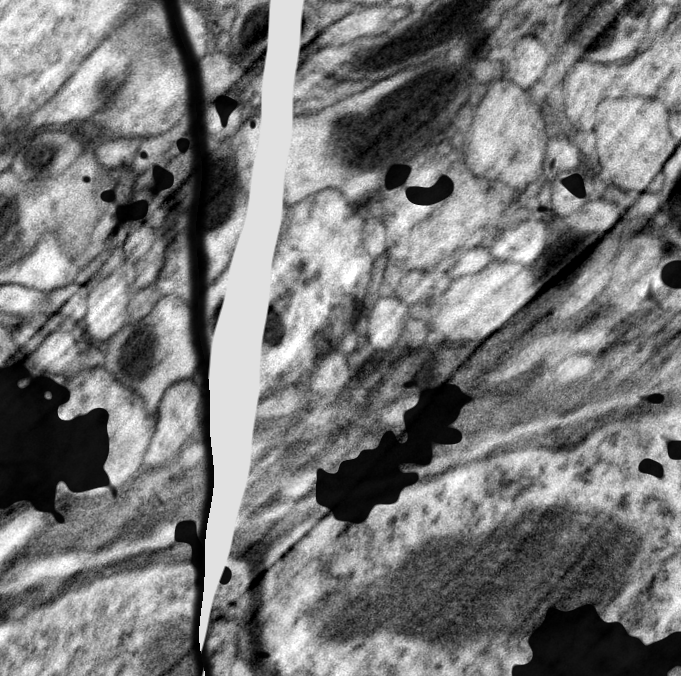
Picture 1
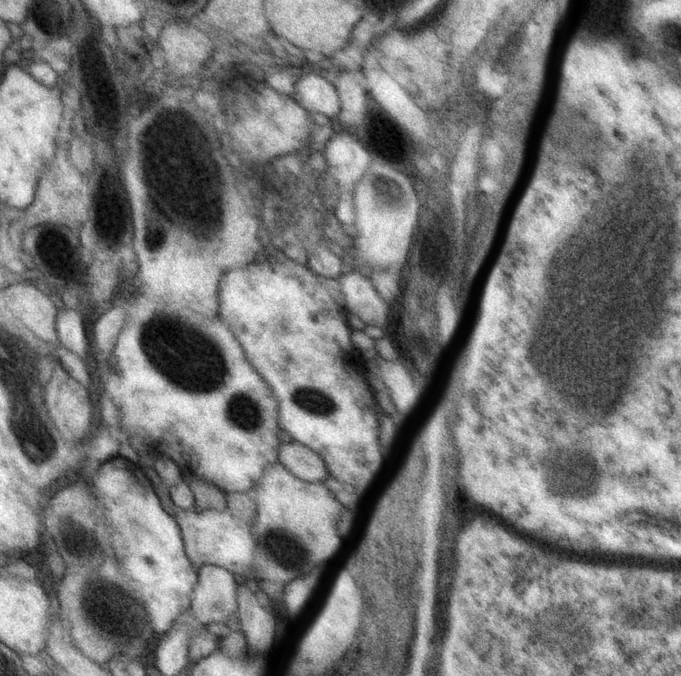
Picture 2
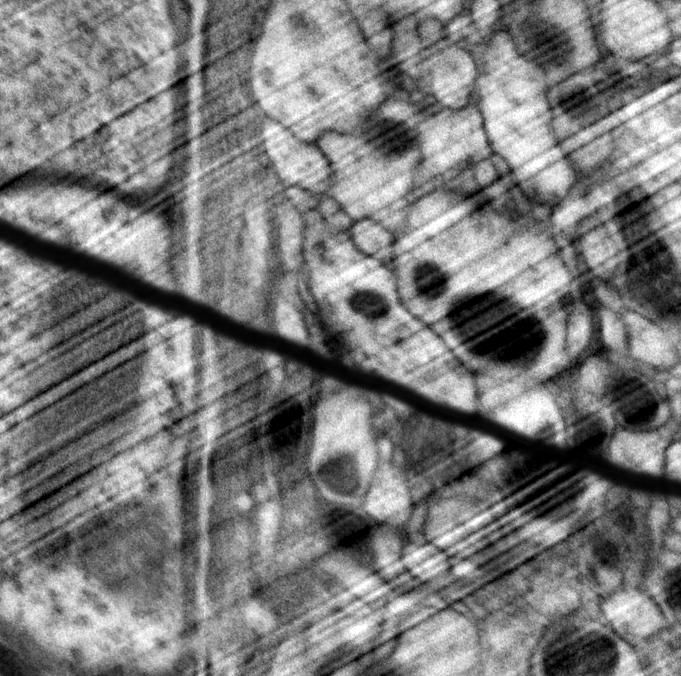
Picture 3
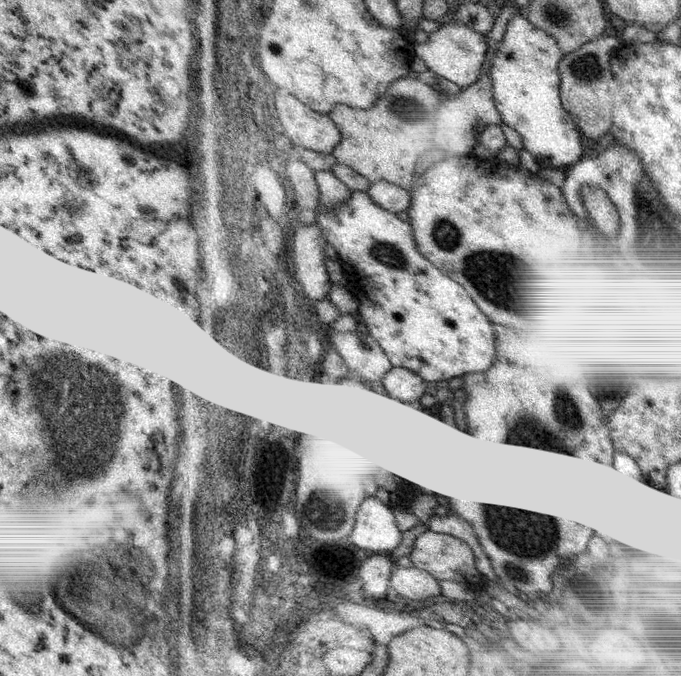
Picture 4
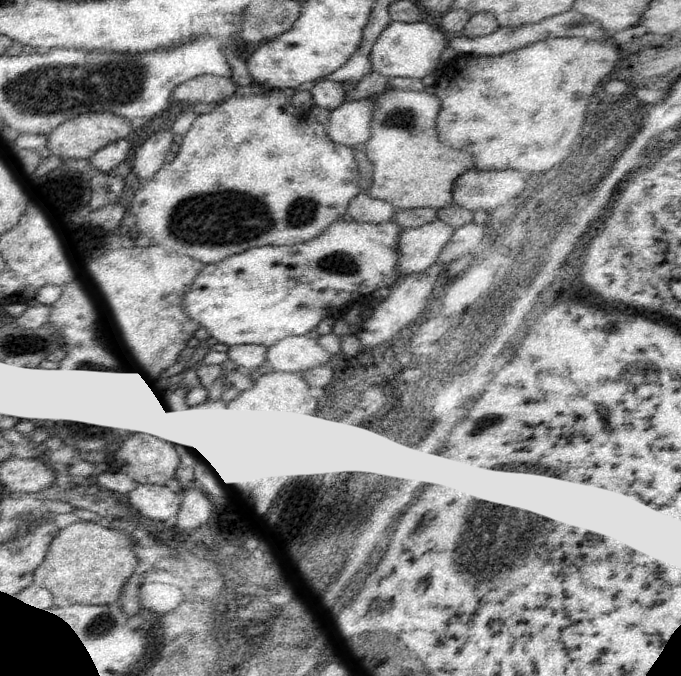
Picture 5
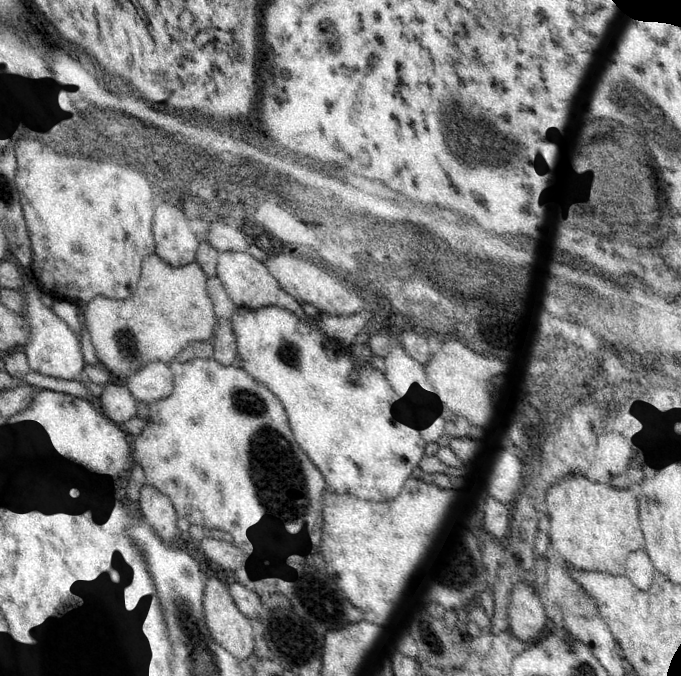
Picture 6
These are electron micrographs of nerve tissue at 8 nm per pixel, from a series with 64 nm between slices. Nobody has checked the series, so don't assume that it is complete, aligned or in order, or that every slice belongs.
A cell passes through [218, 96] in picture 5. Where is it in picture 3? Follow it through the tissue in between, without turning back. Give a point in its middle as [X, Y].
[601, 252]

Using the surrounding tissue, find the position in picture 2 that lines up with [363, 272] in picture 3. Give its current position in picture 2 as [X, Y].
[316, 432]

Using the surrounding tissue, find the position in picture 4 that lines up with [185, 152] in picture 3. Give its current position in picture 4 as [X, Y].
[200, 114]

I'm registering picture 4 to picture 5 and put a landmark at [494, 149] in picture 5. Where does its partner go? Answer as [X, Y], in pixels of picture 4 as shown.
[324, 90]

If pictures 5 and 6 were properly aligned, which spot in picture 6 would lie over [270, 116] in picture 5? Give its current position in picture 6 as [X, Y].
[161, 456]

